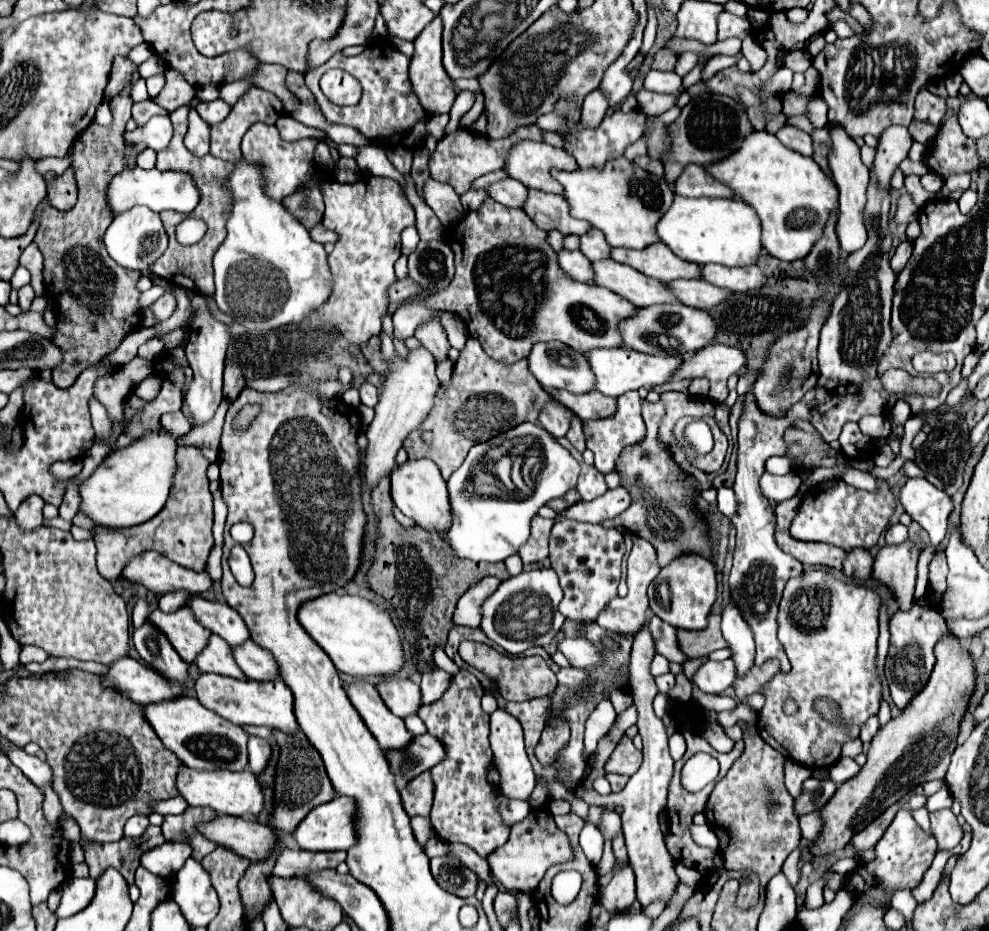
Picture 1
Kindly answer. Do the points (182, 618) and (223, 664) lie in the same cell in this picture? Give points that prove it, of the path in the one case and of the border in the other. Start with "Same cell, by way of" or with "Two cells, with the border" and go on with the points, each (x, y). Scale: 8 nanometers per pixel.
Two cells, with the border (193, 663), (194, 658), (201, 652), (203, 645), (207, 644), (207, 641), (209, 640), (211, 633)

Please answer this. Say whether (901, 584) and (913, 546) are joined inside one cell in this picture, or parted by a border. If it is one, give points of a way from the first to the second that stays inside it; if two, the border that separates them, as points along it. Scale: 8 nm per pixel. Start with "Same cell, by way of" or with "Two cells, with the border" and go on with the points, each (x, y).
Same cell, by way of (900, 583), (903, 548)

